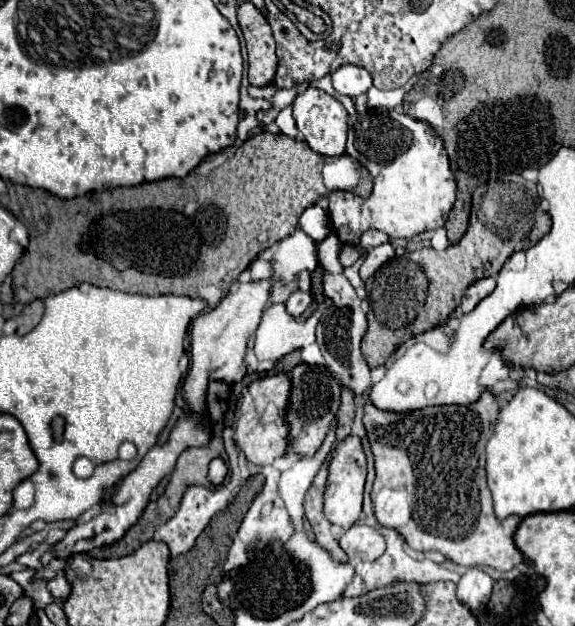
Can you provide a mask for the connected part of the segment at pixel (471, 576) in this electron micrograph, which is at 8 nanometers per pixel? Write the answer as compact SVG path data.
M470 568L458 582L458 598L470 610L482 608L490 600L494 580L482 568Z

